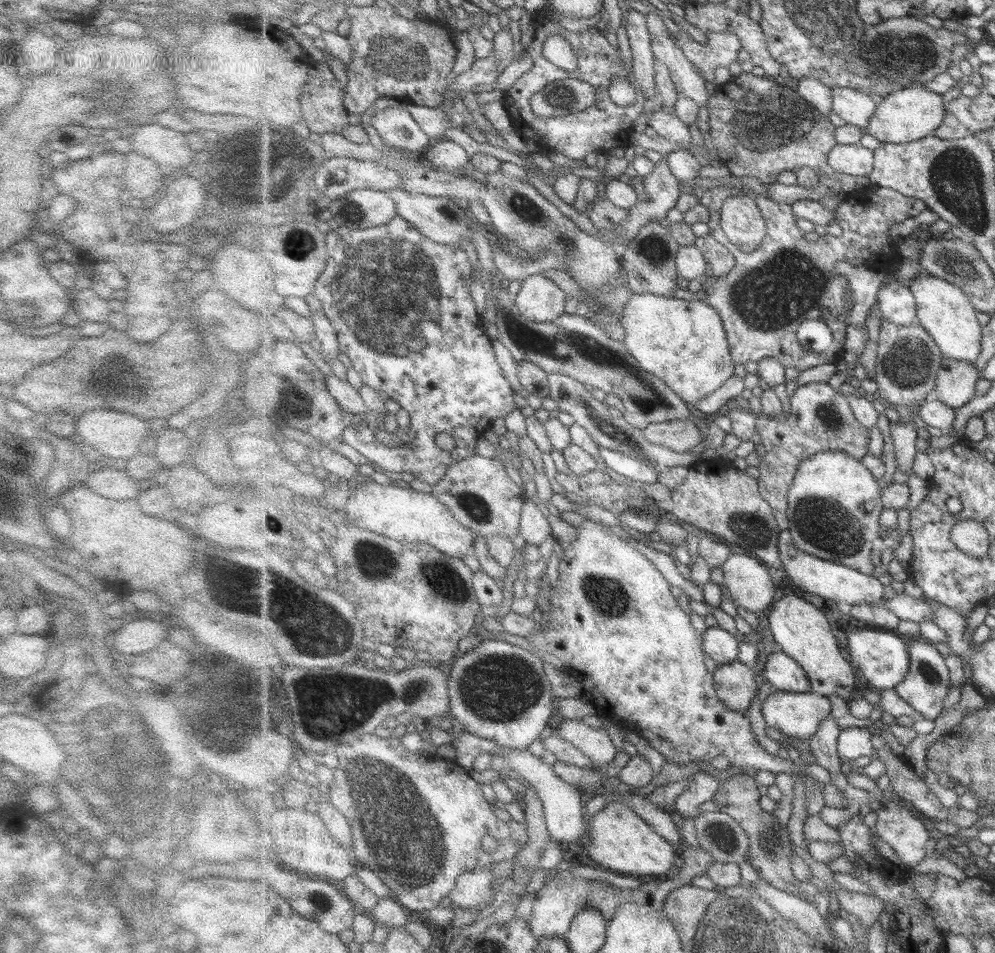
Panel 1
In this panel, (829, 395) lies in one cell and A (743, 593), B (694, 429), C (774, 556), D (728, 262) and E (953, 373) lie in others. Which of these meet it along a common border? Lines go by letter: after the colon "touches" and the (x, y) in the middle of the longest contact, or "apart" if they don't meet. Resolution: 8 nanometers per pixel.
A: apart
B: apart
C: touches (769, 504)
D: apart
E: apart

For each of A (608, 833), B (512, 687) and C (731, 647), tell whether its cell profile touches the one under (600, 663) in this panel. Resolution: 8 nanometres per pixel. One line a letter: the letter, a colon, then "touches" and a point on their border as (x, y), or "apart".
A: apart
B: touches (534, 653)
C: touches (703, 644)

